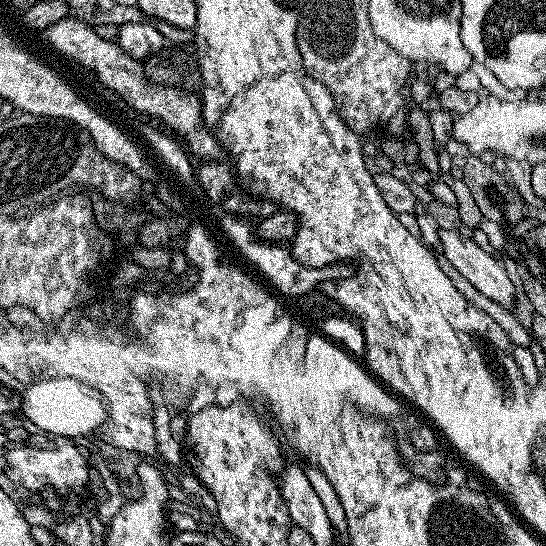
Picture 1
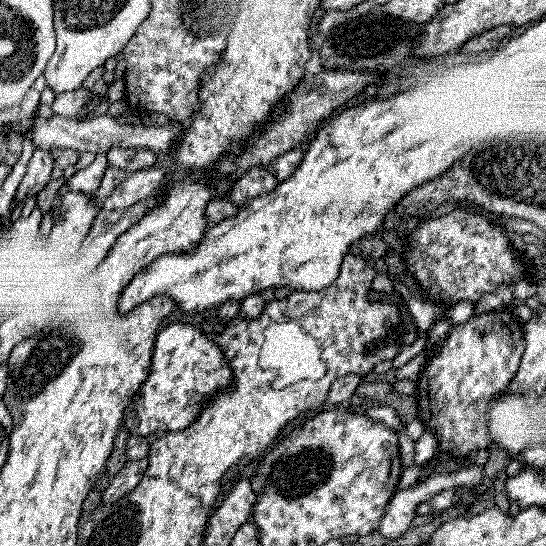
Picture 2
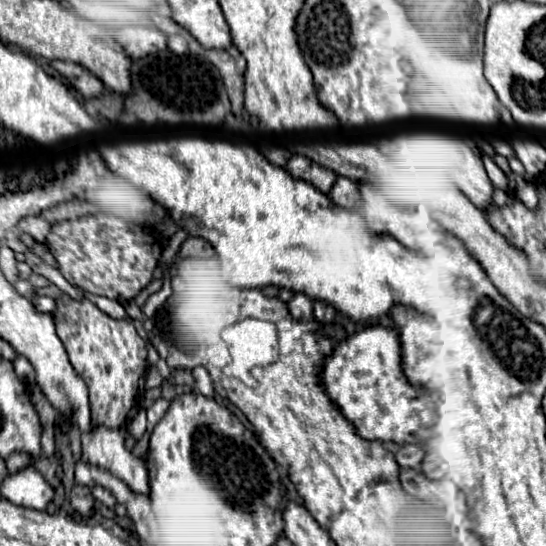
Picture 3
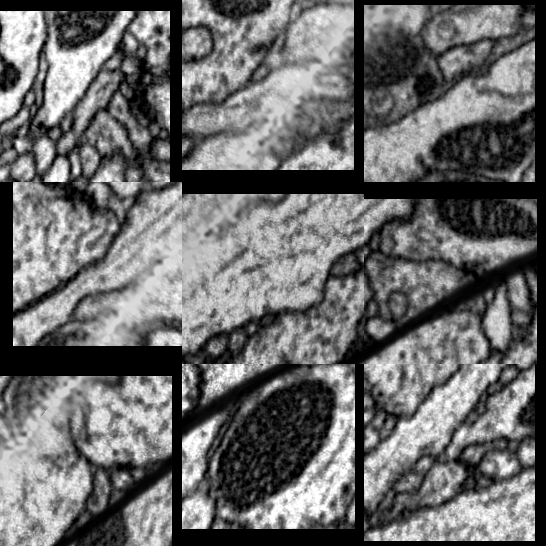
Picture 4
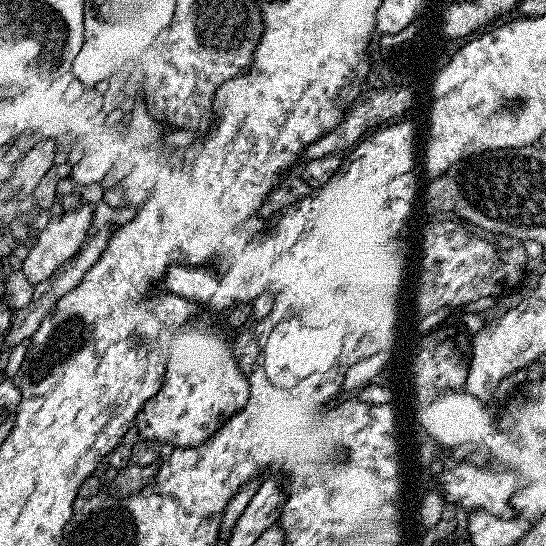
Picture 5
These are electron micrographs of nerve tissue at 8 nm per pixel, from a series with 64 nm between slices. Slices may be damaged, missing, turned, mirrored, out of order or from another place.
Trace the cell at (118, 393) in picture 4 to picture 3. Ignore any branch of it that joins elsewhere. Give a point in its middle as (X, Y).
(363, 377)

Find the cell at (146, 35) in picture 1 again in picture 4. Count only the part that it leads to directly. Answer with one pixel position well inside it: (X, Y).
(408, 17)

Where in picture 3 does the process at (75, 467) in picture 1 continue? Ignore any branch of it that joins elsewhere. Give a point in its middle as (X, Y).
(27, 488)

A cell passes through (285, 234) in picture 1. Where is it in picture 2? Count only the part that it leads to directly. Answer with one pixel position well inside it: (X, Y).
(219, 209)

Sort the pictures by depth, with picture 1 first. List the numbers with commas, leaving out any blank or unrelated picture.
1, 5, 2, 3, 4

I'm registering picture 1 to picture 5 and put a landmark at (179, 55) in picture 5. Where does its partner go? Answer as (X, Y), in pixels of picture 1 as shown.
(366, 61)

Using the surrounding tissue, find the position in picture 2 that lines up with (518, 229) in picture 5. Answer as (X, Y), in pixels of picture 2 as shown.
(528, 213)

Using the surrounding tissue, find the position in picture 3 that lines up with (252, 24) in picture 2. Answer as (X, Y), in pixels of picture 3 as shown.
(290, 56)

